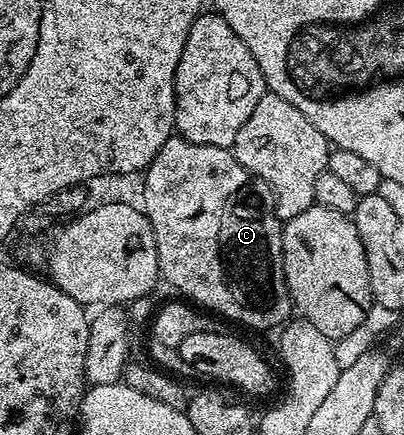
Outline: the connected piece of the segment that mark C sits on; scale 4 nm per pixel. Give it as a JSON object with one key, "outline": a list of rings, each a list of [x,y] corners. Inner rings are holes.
{"outline":[[[172,137],[165,141],[165,145],[161,145],[161,149],[157,153],[157,157],[151,162],[148,167],[145,168],[145,174],[142,176],[143,179],[143,203],[141,202],[141,210],[144,215],[147,216],[149,225],[153,229],[153,237],[157,241],[157,257],[159,258],[159,274],[164,280],[168,279],[177,290],[180,291],[180,296],[186,297],[192,304],[198,305],[200,308],[206,309],[208,312],[214,313],[216,316],[222,317],[224,320],[236,319],[239,323],[244,323],[247,327],[275,327],[278,328],[280,325],[288,322],[289,316],[293,311],[293,304],[291,301],[291,294],[287,288],[287,278],[285,277],[285,265],[283,264],[283,223],[275,216],[274,210],[268,209],[267,211],[263,207],[259,207],[259,199],[251,192],[251,183],[253,184],[253,176],[243,168],[238,161],[235,160],[234,154],[228,148],[225,147],[214,147],[213,145],[197,145],[191,143],[188,139],[182,137]]]}

